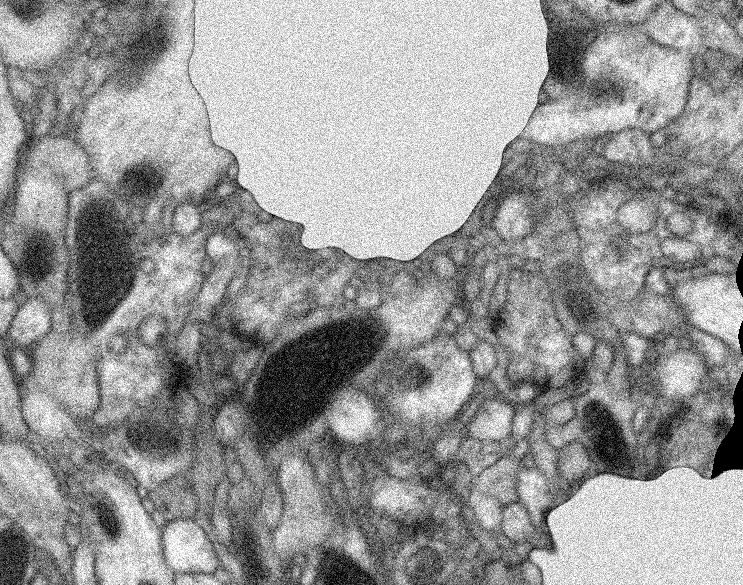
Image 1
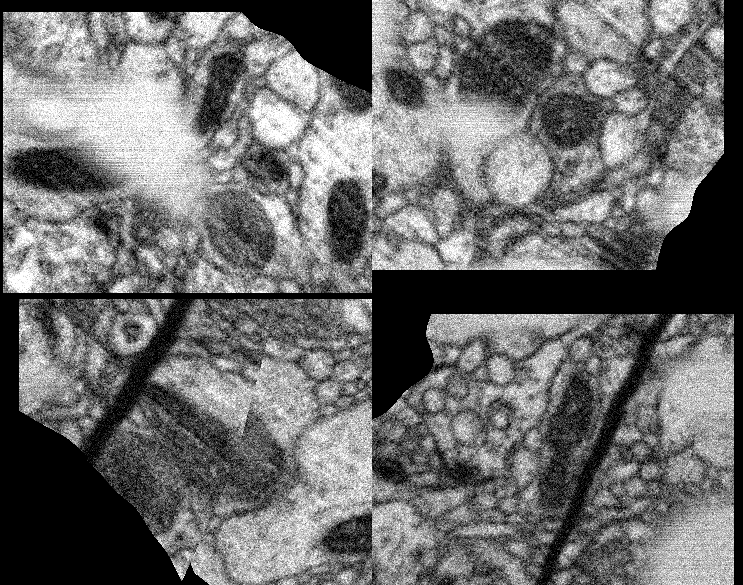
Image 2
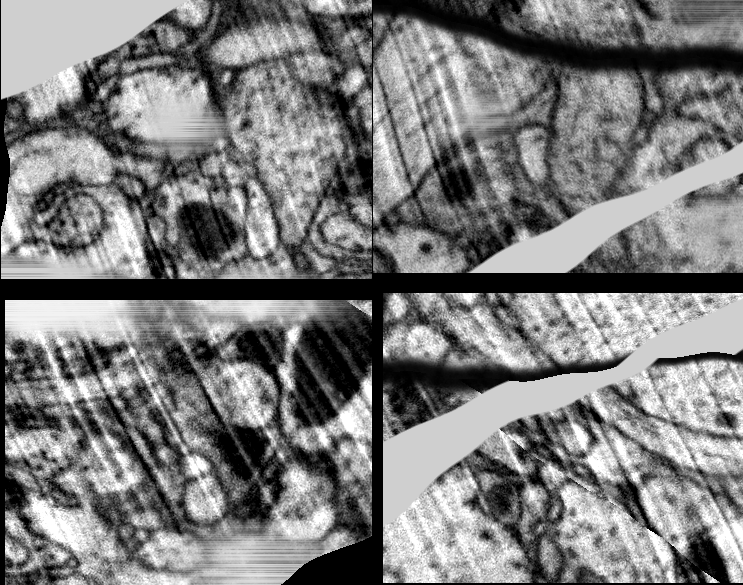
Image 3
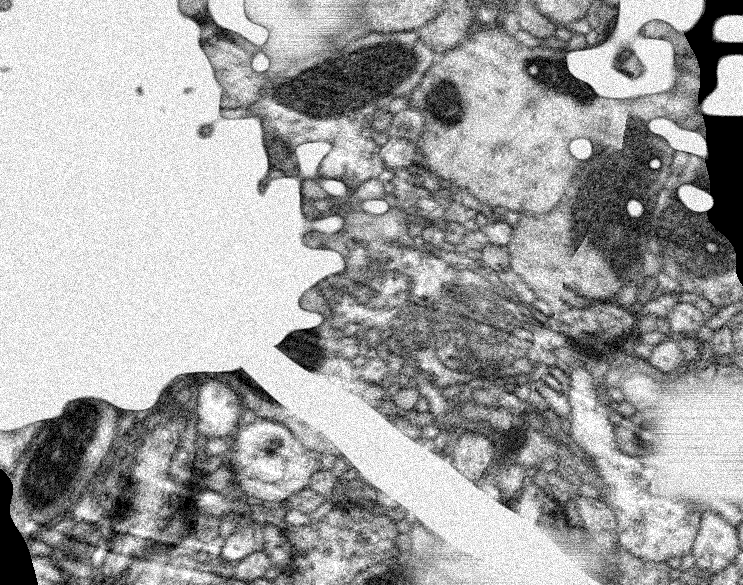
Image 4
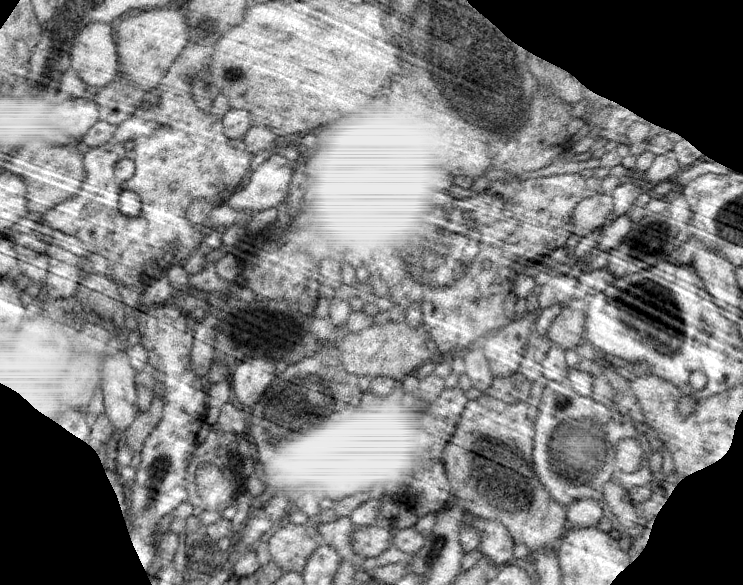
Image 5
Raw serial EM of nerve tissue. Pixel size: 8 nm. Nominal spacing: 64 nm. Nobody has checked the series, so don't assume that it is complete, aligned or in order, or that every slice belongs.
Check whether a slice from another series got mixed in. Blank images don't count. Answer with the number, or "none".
3

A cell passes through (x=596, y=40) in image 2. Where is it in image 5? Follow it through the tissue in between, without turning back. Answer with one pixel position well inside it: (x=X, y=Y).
(x=55, y=173)

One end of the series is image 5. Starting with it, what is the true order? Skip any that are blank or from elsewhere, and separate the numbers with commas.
5, 1, 4, 2

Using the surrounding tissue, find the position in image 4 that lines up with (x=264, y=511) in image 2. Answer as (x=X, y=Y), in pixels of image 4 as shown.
(x=638, y=124)

